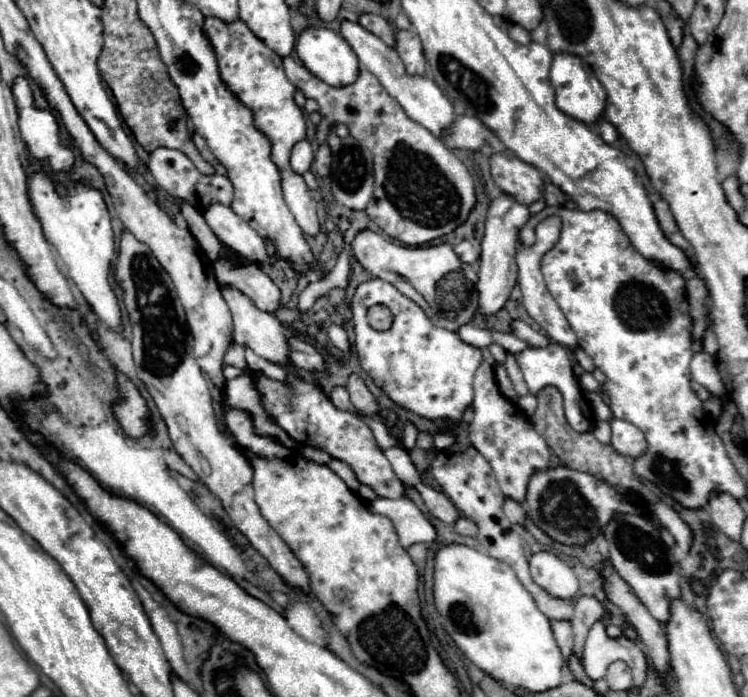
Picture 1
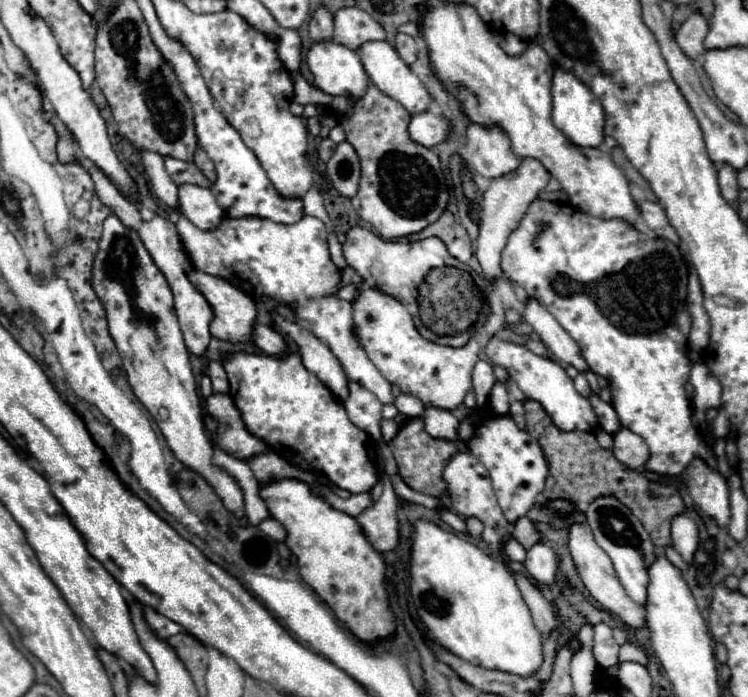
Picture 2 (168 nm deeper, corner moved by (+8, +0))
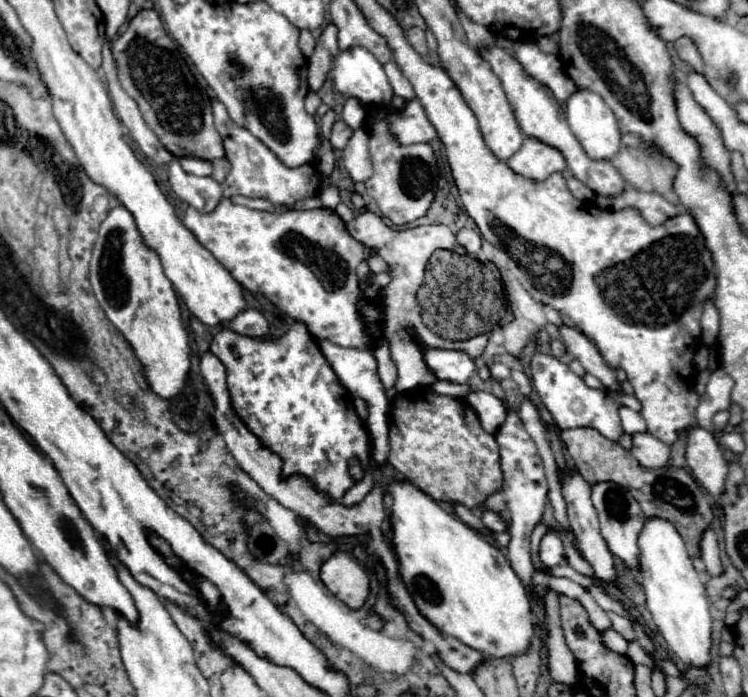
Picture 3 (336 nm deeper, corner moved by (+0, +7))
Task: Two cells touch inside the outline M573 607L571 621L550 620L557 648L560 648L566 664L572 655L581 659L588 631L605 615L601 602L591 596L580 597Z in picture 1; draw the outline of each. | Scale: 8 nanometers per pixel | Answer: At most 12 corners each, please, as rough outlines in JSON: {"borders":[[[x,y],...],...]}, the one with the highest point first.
{"borders":[[[598,599],[573,604],[573,655],[581,659],[588,631],[602,619]],[[550,620],[565,663],[573,655],[571,621]]]}

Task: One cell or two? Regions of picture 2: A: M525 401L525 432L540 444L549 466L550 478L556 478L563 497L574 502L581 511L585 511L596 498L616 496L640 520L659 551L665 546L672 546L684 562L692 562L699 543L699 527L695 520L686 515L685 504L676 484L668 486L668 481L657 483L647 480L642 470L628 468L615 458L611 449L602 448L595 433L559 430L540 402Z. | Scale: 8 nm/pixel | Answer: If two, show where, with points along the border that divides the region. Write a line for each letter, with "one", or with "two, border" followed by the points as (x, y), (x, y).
A: two, border (684, 513), (676, 513), (671, 518), (671, 545)

